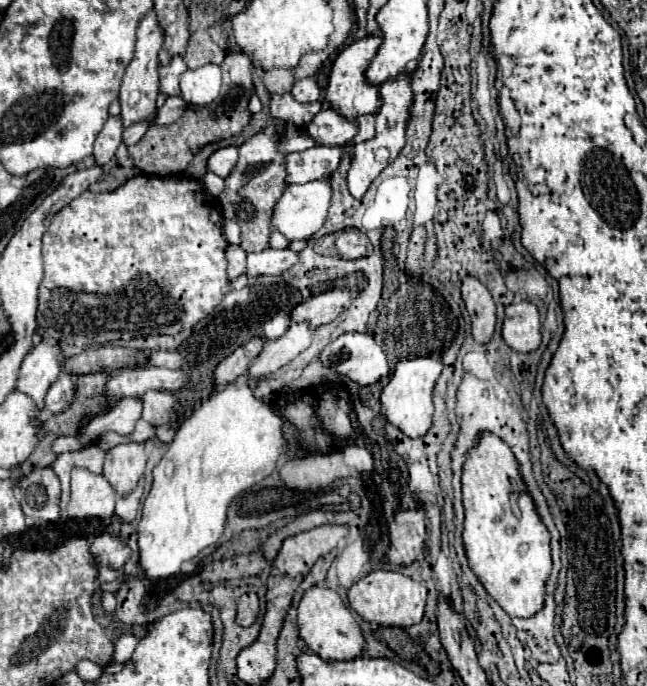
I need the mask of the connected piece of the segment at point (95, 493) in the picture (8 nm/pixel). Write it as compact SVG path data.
M75 467L71 471L71 495L67 503L69 517L109 519L115 513L115 489L103 475Z

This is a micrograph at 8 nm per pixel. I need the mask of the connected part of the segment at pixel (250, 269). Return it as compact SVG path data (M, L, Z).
M265 249L261 253L247 255L247 275L281 275L299 261L299 253L291 249Z

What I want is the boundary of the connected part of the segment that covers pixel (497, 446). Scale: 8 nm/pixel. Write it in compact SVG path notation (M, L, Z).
M483 433L481 441L467 455L463 473L463 499L465 499L465 531L463 543L469 557L469 565L495 601L511 617L533 617L545 607L547 581L551 575L551 533L545 527L541 515L535 509L533 497L521 477L519 463L513 451L493 433Z

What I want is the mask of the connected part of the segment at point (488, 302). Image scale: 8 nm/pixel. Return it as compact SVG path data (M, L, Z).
M465 277L461 285L461 297L471 315L473 333L477 343L489 343L497 325L497 307L489 289L475 277Z

